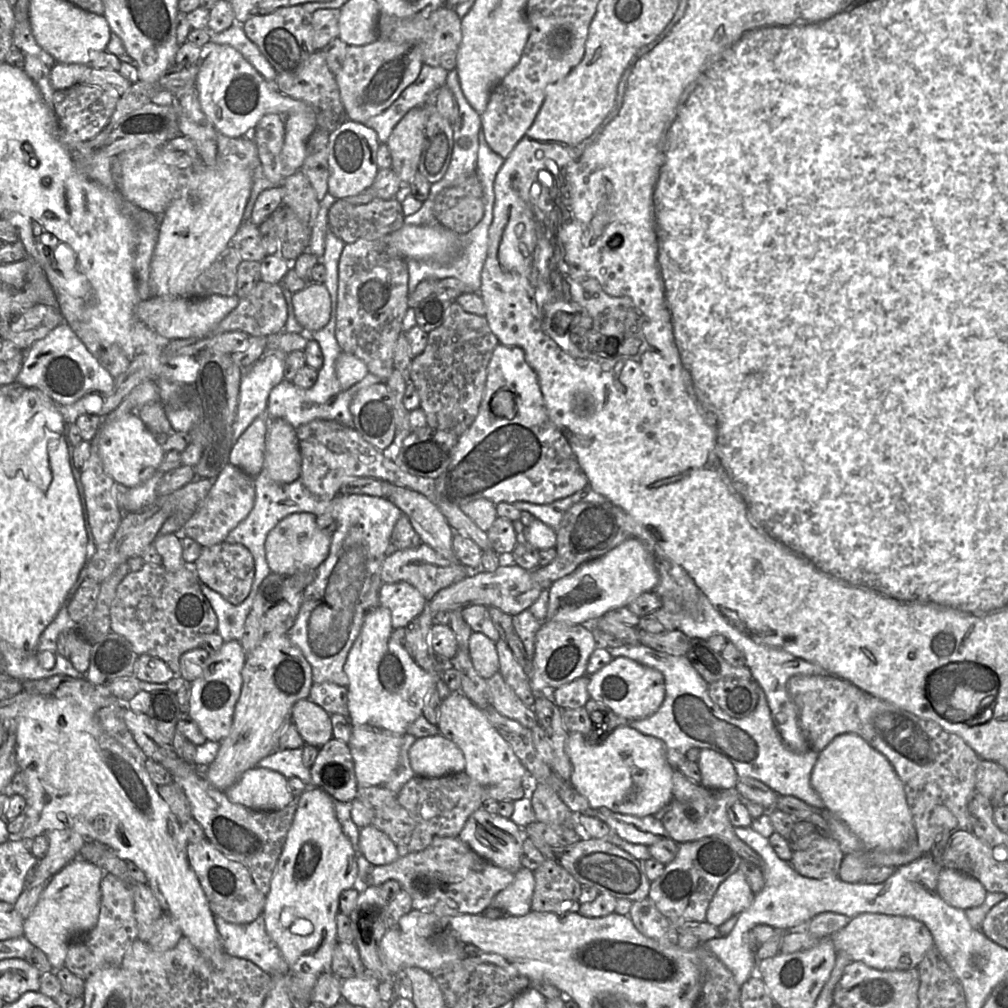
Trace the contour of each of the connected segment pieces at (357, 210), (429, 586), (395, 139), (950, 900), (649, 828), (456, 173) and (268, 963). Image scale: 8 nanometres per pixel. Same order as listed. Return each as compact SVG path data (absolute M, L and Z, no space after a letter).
M343 198L336 199L329 208L328 230L333 232L345 244L358 239L376 240L399 229L404 224L404 214L399 200L377 199L361 205L353 205Z
M421 543L415 548L397 550L392 556L385 557L382 563L381 579L383 583L407 582L429 601L438 591L469 577L474 571L478 570L469 568L461 562L453 563L443 558L430 546Z
M432 101L411 109L395 125L386 141L392 159L391 169L400 179L402 186L408 185L415 173L418 171L418 163L424 139L425 127L429 116L434 110L435 106L432 104Z
M946 867L939 873L937 892L946 903L963 910L980 906L987 895L978 879Z
M588 808L584 815L596 816L606 822L615 834L635 843L650 846L670 834L655 815L636 817L614 812L608 808Z
M457 71L448 72L446 85L457 104L458 116L452 124L453 150L448 169L443 176L446 181L463 180L477 170L478 133L481 129L481 116L465 98Z
M261 914L249 924L233 924L214 916L223 951L248 960L269 975L288 975L288 965L269 936Z

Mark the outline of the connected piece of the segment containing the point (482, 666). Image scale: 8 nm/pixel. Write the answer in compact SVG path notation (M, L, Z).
M472 632L469 652L476 671L485 679L499 672L500 664L496 643L481 632Z

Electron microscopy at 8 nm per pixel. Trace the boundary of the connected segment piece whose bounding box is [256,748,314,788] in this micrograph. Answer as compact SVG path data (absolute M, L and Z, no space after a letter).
M302 748L276 749L274 752L260 760L256 767L270 769L282 774L286 779L299 778L308 787L314 787L311 781L310 768L302 760Z

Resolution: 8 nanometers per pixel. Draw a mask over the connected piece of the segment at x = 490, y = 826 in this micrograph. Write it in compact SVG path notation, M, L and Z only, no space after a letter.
M482 806L468 818L458 837L467 843L479 856L509 870L513 874L516 874L522 868L523 841L528 836L521 827L509 818L498 814L490 814Z

